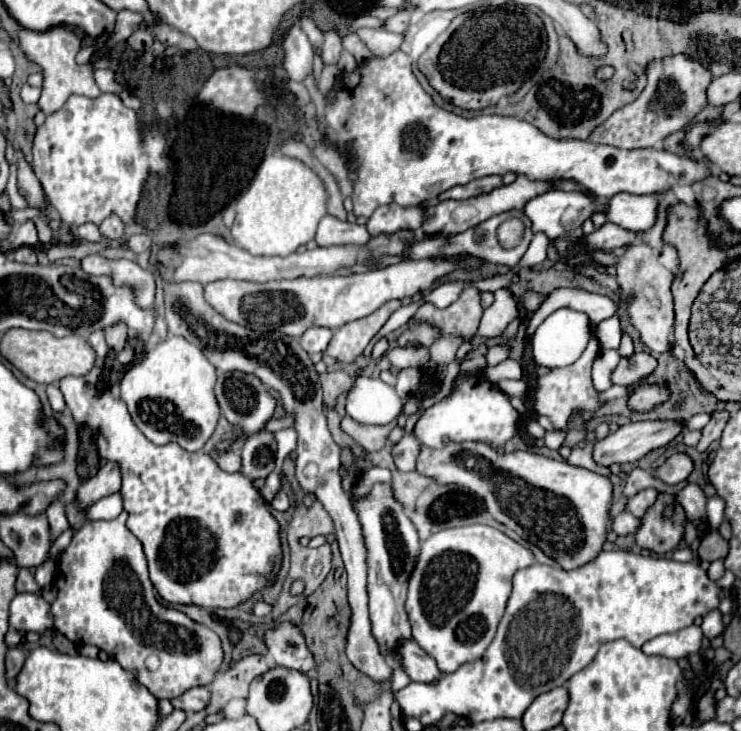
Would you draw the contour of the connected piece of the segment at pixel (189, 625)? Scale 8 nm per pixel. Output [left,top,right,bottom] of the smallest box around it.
[51,512,223,700]

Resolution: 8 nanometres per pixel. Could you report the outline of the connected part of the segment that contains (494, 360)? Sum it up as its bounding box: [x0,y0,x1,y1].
[489,346,511,366]

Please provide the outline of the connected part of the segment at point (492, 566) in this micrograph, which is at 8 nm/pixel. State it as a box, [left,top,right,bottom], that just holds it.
[405,524,533,672]

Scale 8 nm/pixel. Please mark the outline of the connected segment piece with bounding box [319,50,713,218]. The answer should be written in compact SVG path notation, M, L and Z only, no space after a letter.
M401 50L393 52L391 56L385 56L385 58L373 58L371 62L365 62L361 68L355 68L351 74L345 74L345 90L343 86L337 86L333 96L333 100L329 102L327 110L325 110L325 118L327 118L326 126L323 126L319 122L319 129L325 136L328 144L337 146L337 149L347 149L350 144L353 146L353 156L351 156L351 162L349 162L349 168L355 170L359 174L359 180L353 184L353 214L355 216L365 216L369 218L375 208L379 206L385 206L385 204L399 204L399 206L417 206L419 202L427 200L427 198L437 198L441 192L457 186L457 184L467 184L475 178L483 178L483 176L489 176L489 174L499 174L503 176L505 172L515 172L515 174L523 174L523 176L529 176L533 180L575 180L579 184L583 184L587 190L591 190L593 194L597 196L603 196L603 198L611 198L619 192L627 192L627 194L661 194L665 190L671 188L671 182L677 182L677 184L695 184L703 178L709 178L713 174L711 170L711 164L707 162L707 158L687 158L687 156L677 156L673 152L667 152L667 150L657 150L657 148L645 148L645 150L621 150L621 148L611 148L611 146L605 146L605 144L595 144L595 142L583 142L583 140L551 140L549 136L545 136L543 132L539 132L535 126L523 122L523 120L515 120L511 116L477 116L477 118L461 118L453 112L447 112L439 106L433 104L431 96L421 88L421 84L417 82L417 78L413 76L411 72L411 58L407 54L403 54Z

